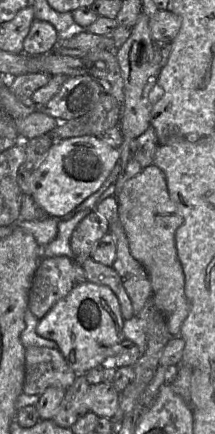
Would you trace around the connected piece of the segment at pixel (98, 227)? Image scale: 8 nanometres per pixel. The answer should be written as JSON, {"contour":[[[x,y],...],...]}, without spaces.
{"contour":[[[96,211],[84,217],[70,237],[73,262],[82,265],[90,257],[94,244],[109,232],[109,224]]]}

